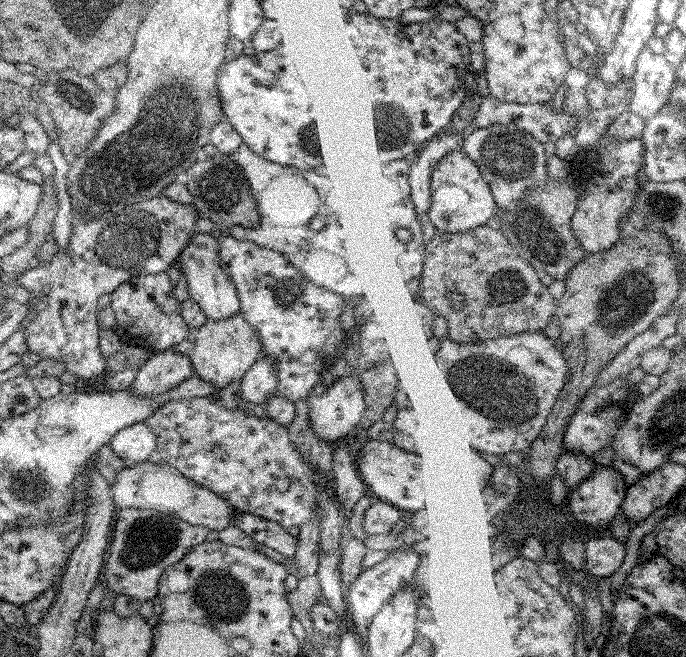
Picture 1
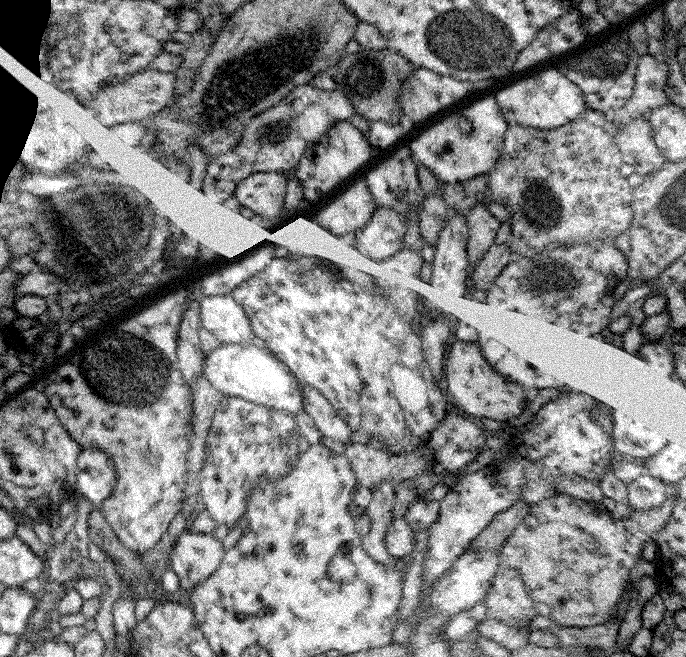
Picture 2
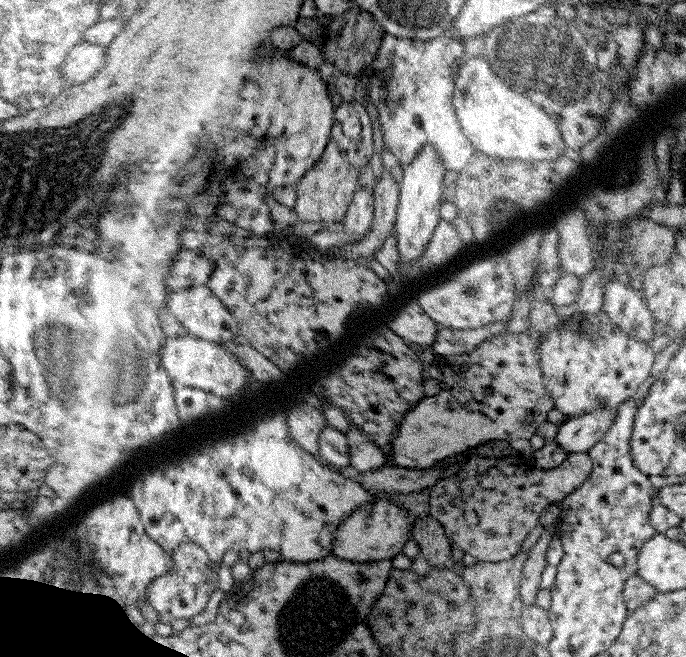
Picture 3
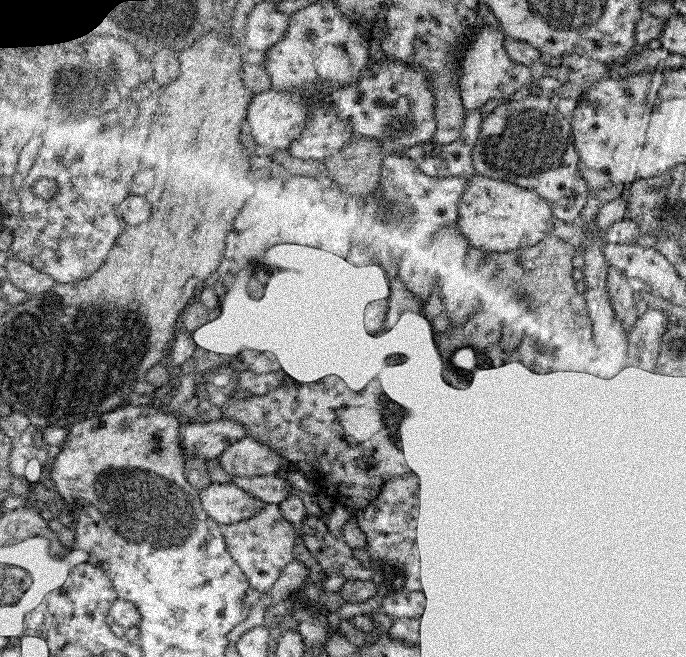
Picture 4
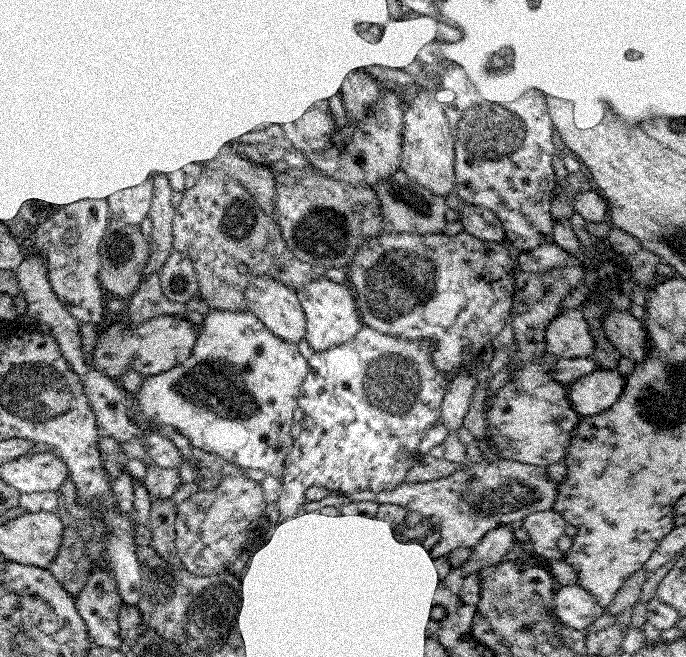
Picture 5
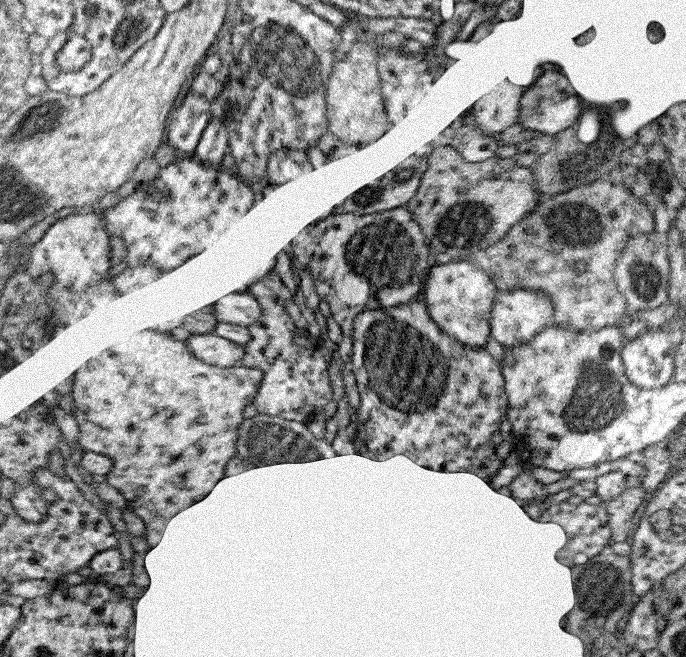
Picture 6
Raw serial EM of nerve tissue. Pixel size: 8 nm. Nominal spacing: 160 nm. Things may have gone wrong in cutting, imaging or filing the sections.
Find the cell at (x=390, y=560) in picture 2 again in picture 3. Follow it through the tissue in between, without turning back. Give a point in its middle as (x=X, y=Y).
(x=305, y=423)

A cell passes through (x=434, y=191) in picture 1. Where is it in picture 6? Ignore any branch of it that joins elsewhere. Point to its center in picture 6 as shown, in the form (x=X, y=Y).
(x=552, y=105)

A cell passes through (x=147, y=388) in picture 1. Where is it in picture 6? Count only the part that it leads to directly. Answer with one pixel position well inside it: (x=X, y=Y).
(x=137, y=283)

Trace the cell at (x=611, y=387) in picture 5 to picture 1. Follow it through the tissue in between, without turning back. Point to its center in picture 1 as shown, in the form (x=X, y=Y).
(x=153, y=486)

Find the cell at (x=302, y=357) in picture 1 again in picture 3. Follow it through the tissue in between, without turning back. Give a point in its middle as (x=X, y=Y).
(x=353, y=131)

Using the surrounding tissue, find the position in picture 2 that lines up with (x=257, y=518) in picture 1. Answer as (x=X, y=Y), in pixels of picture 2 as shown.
(x=351, y=423)

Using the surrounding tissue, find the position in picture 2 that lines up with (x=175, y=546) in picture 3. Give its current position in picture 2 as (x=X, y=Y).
(x=228, y=654)

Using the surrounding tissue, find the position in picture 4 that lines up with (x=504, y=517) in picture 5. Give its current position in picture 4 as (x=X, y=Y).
(x=288, y=640)

